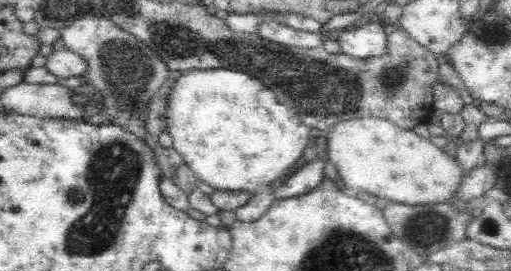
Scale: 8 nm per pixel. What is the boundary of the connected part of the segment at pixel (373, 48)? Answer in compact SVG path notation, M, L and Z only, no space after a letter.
M376 19L342 31L338 38L341 52L355 59L386 56L389 52L388 36L383 24L383 21Z

